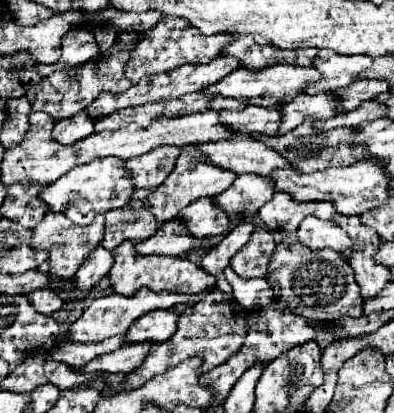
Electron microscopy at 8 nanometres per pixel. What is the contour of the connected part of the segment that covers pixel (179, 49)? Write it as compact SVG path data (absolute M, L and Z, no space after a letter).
M165 17L165 19L157 21L157 25L153 25L149 31L143 33L143 39L131 51L131 57L125 65L125 77L133 85L137 85L143 75L171 71L171 69L181 67L185 63L195 63L195 65L197 63L207 63L207 61L215 59L219 55L219 51L231 41L233 41L233 35L219 33L219 35L205 37L205 35L199 33L199 29L191 27L187 21L183 21L179 17Z

